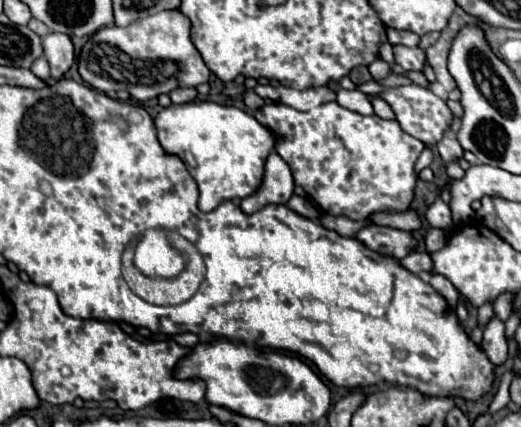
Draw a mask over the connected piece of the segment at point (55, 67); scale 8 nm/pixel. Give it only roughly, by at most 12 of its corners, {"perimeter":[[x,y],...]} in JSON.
{"perimeter":[[49,33],[43,53],[59,81],[73,65],[69,35]]}

